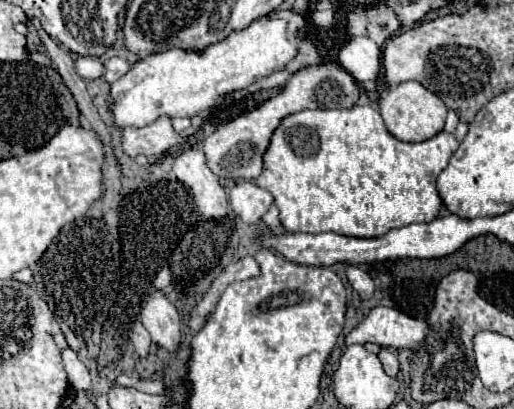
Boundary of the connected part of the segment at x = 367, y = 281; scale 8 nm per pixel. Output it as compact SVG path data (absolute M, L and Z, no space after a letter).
M345 266L345 274L347 274L347 280L349 280L349 284L353 286L353 290L355 290L363 300L367 300L367 298L373 296L375 286L373 286L371 276L369 276L365 270L361 270L361 268L357 268L357 266Z

